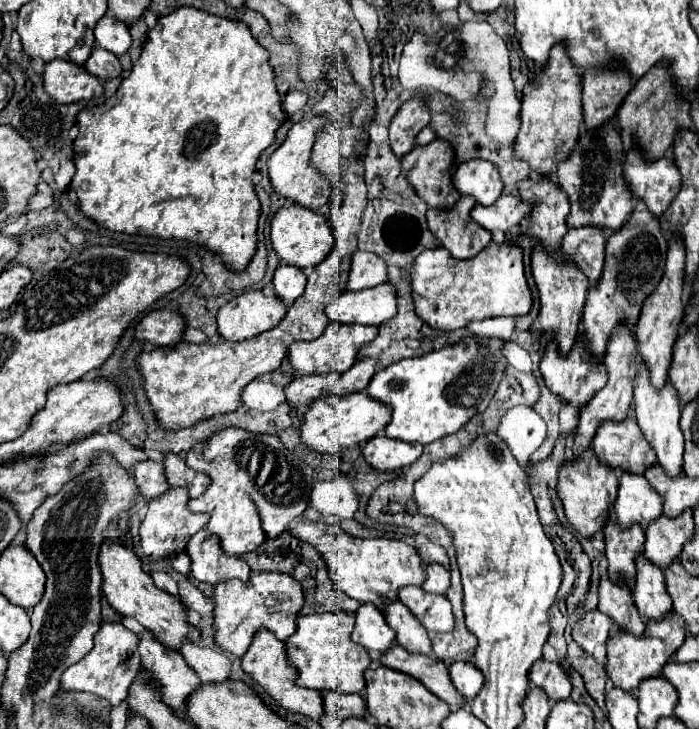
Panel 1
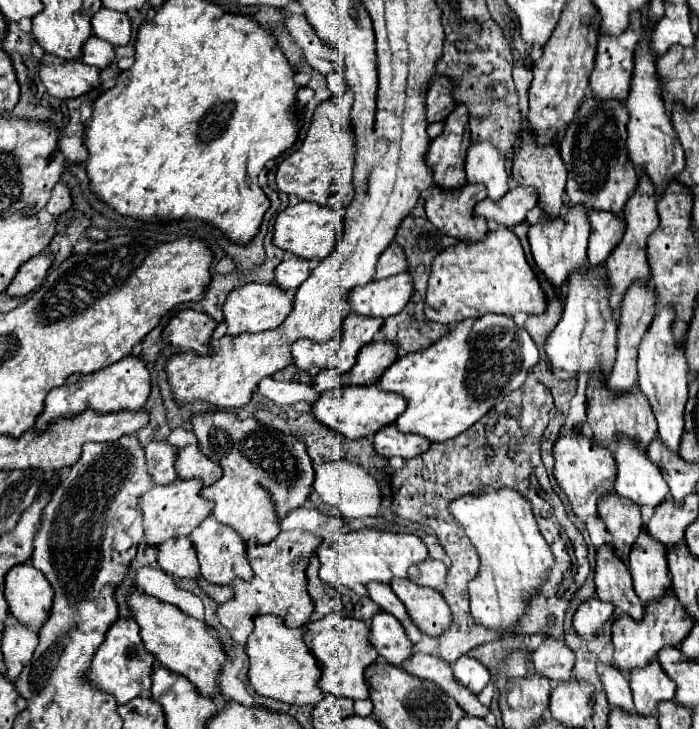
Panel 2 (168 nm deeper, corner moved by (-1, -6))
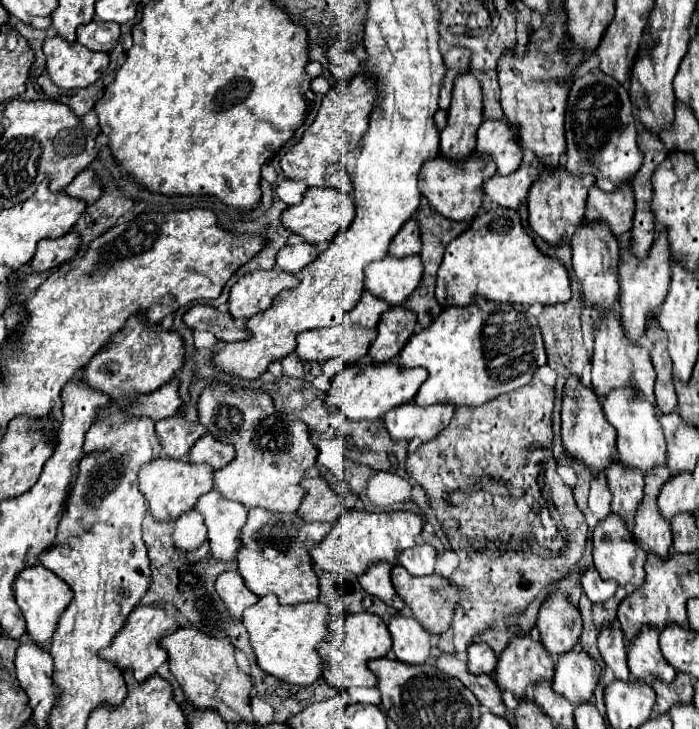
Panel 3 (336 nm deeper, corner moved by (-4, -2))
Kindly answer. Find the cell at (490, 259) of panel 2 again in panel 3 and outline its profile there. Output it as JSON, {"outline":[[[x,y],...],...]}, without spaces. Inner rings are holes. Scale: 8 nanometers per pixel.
{"outline":[[[496,207],[480,213],[468,231],[456,237],[442,259],[436,281],[436,301],[442,307],[466,307],[478,297],[496,303],[556,305],[570,299],[570,279],[564,265],[542,255],[522,229],[520,215]]]}

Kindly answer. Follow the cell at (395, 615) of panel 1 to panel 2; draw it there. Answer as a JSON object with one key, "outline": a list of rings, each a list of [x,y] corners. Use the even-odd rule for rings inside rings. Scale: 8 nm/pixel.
{"outline":[[[369,583],[367,593],[369,593],[369,597],[371,597],[385,613],[391,613],[391,615],[395,615],[395,617],[401,621],[401,625],[405,627],[407,635],[409,635],[415,643],[419,641],[421,631],[415,627],[415,623],[411,621],[411,617],[409,617],[407,611],[405,611],[405,605],[397,599],[397,595],[391,591],[389,585],[385,585],[385,583]]]}

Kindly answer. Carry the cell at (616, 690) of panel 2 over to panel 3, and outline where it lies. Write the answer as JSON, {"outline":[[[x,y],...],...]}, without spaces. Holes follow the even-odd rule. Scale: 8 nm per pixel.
{"outline":[[[612,625],[604,627],[598,635],[598,649],[606,663],[606,667],[612,669],[614,677],[620,681],[630,679],[630,669],[626,663],[626,643],[620,629],[614,629]]]}

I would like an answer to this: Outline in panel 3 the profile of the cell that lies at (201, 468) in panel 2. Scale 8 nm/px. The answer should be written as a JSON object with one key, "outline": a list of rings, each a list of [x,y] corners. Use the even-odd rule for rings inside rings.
{"outline":[[[202,435],[196,445],[188,453],[190,463],[208,463],[214,471],[222,469],[234,459],[234,449],[230,445],[224,445],[210,435]]]}

